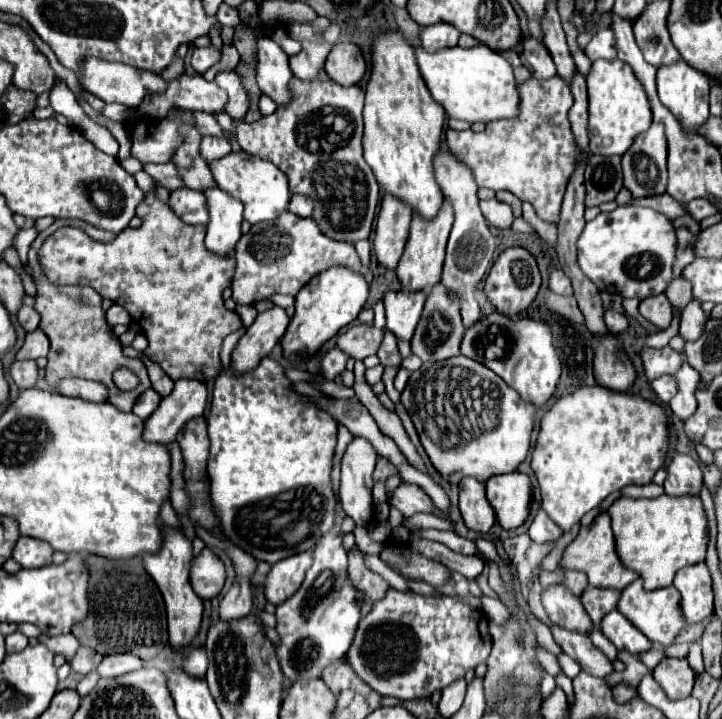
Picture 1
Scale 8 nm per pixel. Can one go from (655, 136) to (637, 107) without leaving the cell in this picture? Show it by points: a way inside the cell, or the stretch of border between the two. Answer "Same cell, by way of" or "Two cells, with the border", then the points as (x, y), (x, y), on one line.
Two cells, with the border (622, 156), (629, 150), (635, 138), (649, 130), (654, 121)

